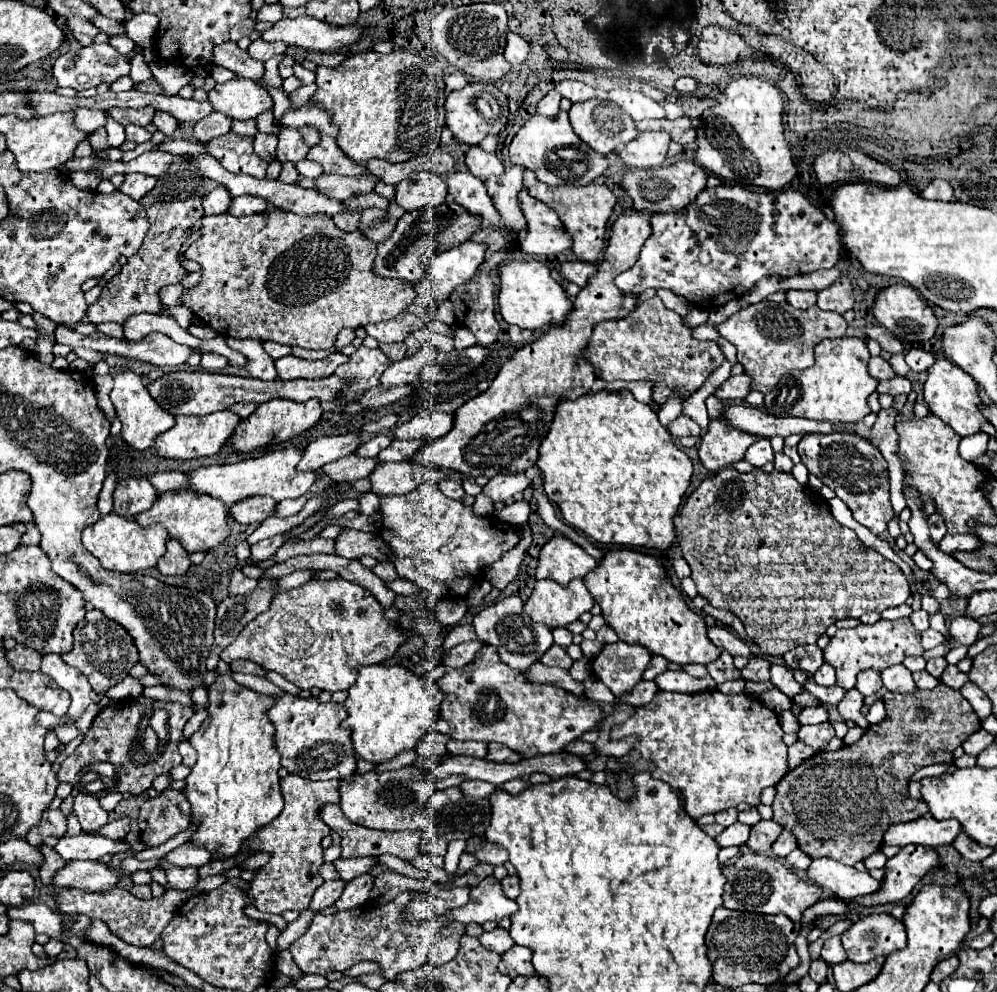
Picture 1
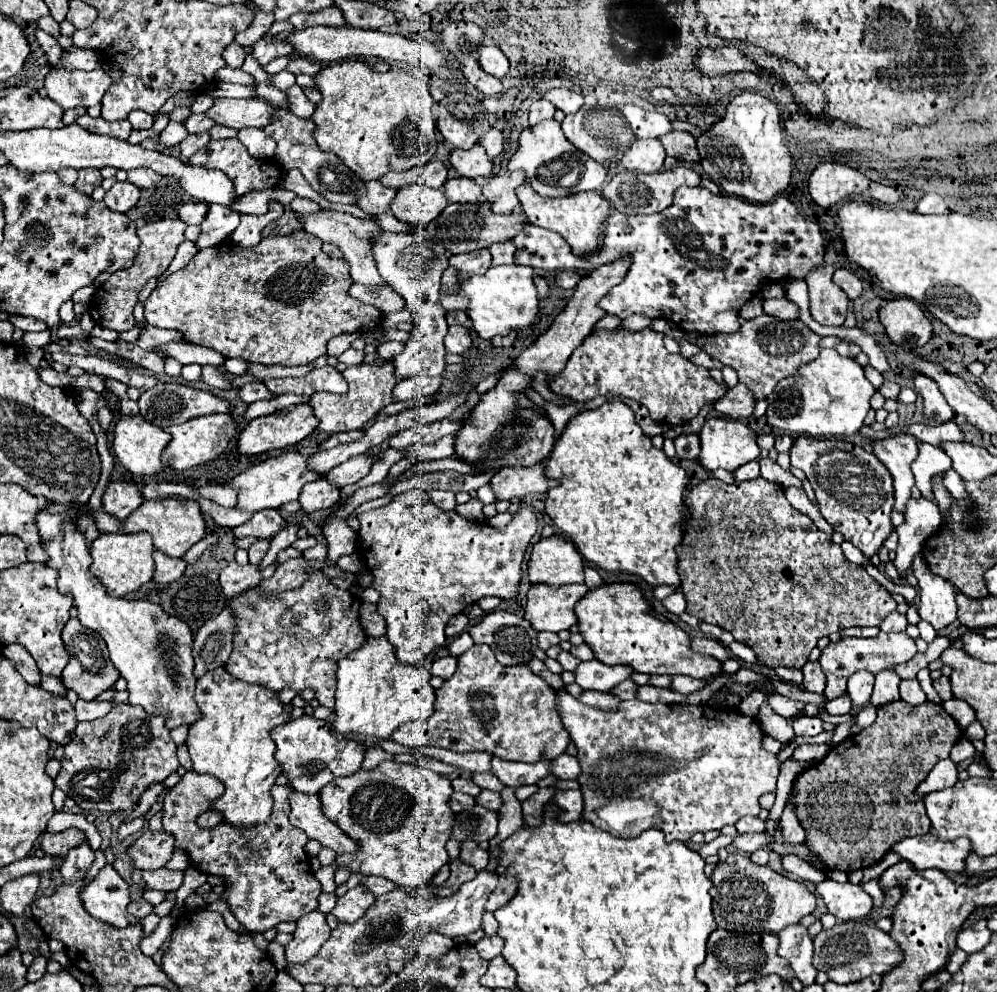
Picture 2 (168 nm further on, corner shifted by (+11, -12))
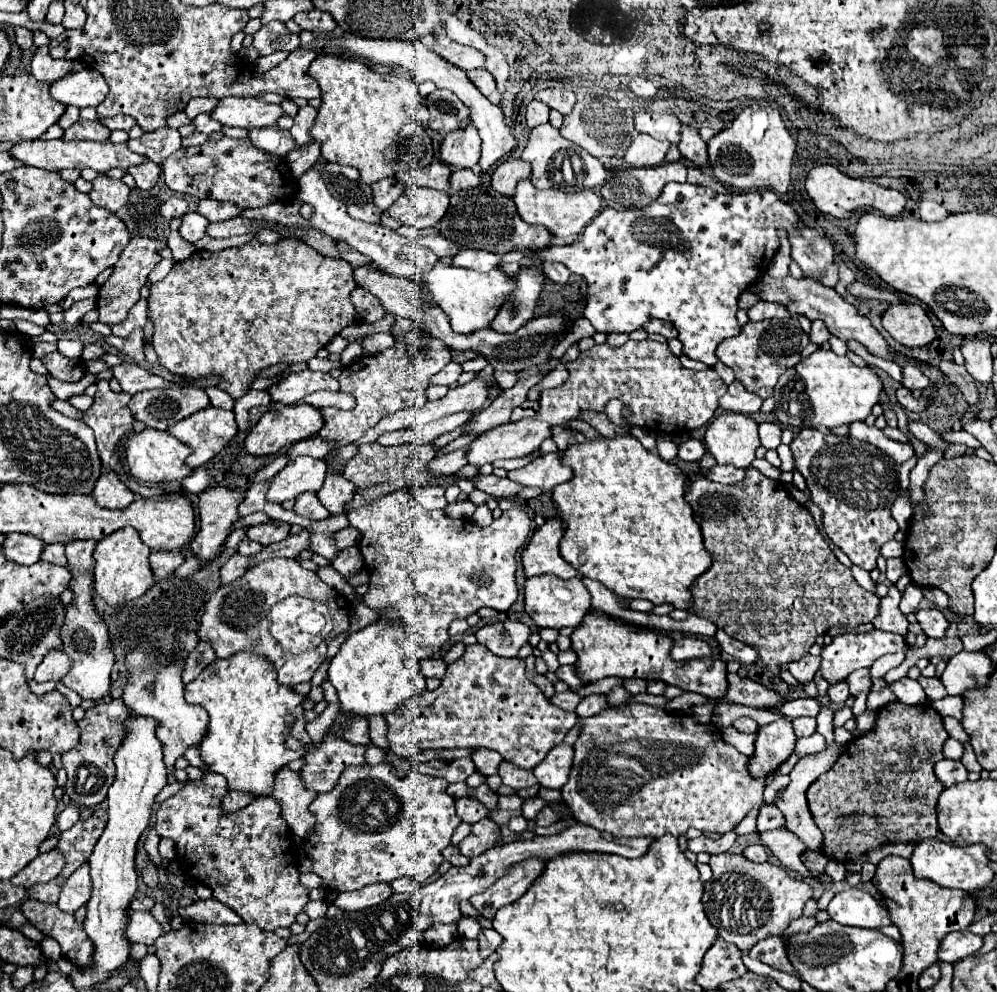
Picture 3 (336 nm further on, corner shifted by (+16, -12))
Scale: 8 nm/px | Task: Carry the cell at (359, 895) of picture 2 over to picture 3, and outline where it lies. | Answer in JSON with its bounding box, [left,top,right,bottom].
[334,883,392,911]

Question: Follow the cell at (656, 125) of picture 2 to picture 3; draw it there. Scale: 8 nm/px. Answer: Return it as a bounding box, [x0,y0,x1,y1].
[634,113,682,143]

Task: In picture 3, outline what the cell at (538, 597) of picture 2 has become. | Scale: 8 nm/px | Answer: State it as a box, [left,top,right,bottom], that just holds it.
[524,575,592,629]

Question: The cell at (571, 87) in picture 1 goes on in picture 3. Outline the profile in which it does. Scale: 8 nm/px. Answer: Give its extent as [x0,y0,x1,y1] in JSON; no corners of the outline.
[536,89,576,115]

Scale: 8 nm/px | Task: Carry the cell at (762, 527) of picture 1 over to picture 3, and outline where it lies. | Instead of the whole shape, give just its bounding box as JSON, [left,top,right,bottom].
[686,467,880,665]

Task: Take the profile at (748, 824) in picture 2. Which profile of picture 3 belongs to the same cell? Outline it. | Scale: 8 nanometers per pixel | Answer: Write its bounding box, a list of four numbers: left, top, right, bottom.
[758,805,786,833]

